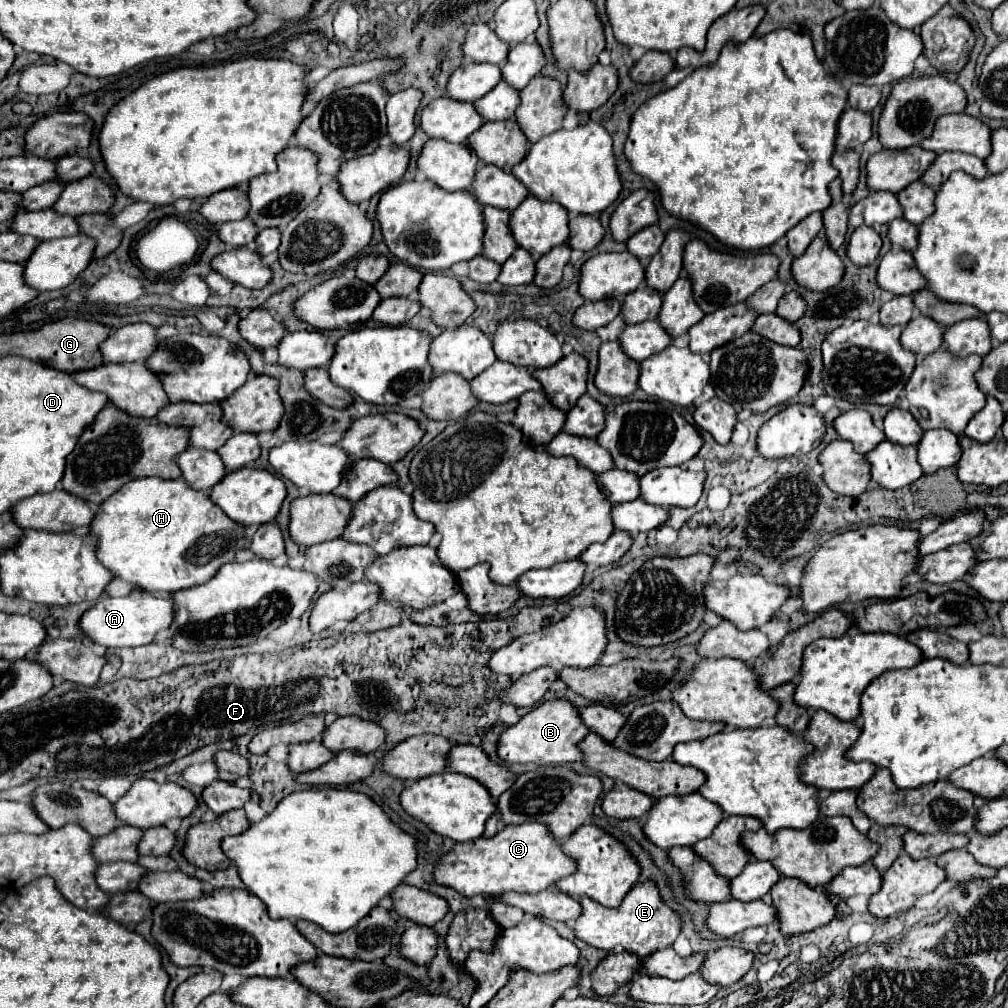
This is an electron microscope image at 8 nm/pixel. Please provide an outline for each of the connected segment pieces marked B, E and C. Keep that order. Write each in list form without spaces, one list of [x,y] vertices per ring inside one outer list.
[[[554,698],[546,700],[534,710],[530,710],[526,716],[520,718],[518,724],[510,726],[498,742],[498,756],[510,764],[526,764],[534,762],[538,766],[542,764],[566,764],[566,762],[578,762],[584,758],[580,750],[580,742],[590,734],[588,726],[580,720],[578,708],[570,700]]]
[[[638,882],[628,896],[624,896],[618,908],[602,906],[592,898],[580,898],[582,914],[574,922],[574,934],[602,950],[612,950],[614,946],[624,946],[624,950],[648,958],[660,948],[668,948],[676,942],[682,932],[682,918],[670,910],[670,906],[660,898],[656,882]]]
[[[524,822],[524,824],[504,826],[504,830],[500,830],[494,838],[480,838],[468,844],[454,846],[436,866],[434,878],[438,884],[450,886],[462,892],[464,896],[474,896],[474,894],[502,894],[502,892],[540,892],[556,886],[556,880],[572,876],[572,872],[576,872],[576,860],[564,854],[556,838],[550,834],[548,826],[542,822],[534,824]]]

